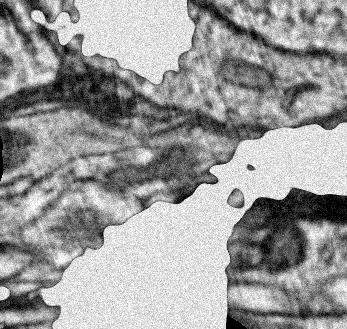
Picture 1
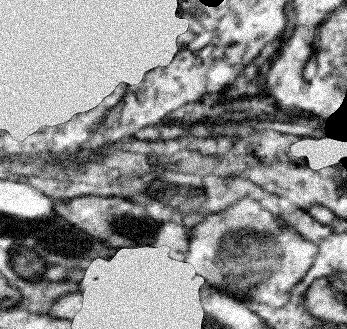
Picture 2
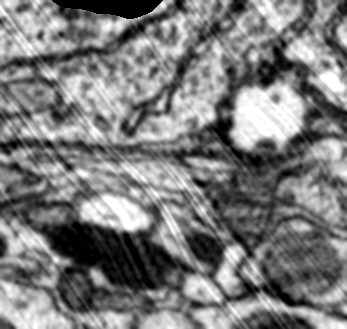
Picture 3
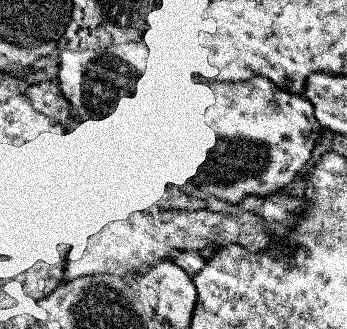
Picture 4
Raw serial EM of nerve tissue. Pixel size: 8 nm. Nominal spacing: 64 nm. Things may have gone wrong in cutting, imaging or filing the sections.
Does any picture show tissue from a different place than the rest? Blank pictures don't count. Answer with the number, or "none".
4

